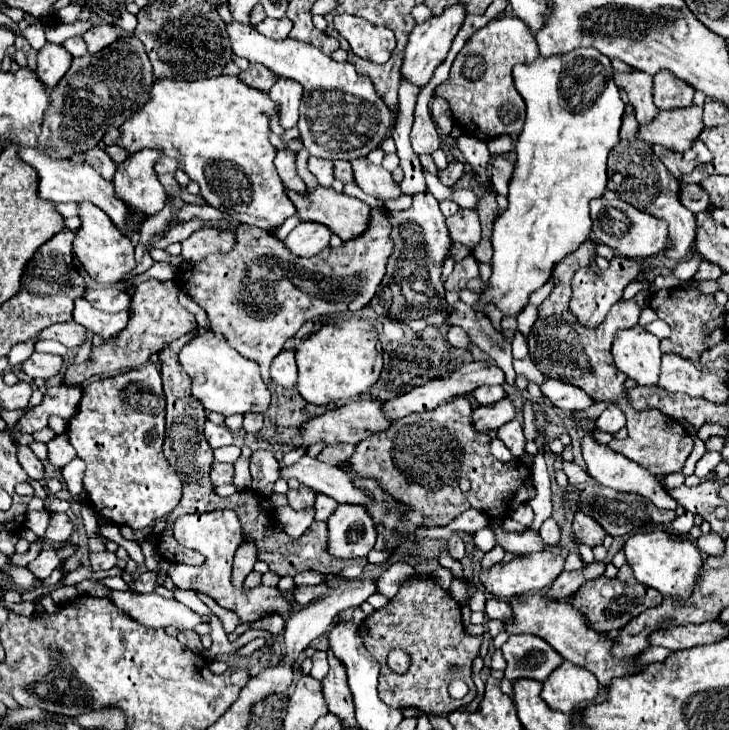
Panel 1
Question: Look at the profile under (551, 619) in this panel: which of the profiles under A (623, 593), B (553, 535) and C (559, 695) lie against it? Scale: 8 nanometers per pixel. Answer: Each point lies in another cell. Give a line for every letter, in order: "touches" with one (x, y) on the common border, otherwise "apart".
A: touches (585, 618)
B: apart
C: touches (586, 669)

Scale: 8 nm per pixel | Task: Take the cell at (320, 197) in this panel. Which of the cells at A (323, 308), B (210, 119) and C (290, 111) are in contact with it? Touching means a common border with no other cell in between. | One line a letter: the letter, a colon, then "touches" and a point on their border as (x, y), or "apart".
A: touches (363, 231)
B: touches (290, 200)
C: apart

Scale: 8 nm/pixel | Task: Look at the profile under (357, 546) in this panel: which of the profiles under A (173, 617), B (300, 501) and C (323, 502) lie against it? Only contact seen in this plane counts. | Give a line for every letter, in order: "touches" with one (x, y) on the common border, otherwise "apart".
A: apart
B: apart
C: touches (331, 513)

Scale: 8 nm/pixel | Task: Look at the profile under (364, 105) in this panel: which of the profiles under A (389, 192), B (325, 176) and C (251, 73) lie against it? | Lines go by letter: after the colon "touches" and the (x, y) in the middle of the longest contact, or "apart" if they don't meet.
A: touches (357, 159)
B: touches (321, 157)
C: touches (266, 67)

